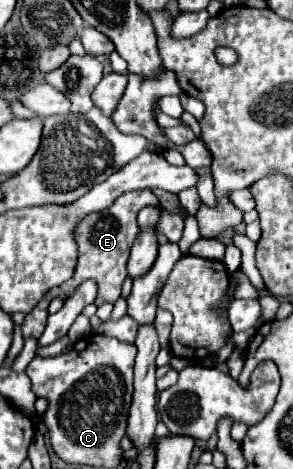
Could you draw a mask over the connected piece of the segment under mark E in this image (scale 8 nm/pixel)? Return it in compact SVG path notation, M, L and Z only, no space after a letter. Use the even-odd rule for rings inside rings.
M136 190L136 192L126 192L124 196L120 196L118 200L114 200L114 204L110 208L104 208L100 212L92 212L88 218L84 218L78 226L76 226L76 240L78 240L78 264L74 268L74 276L70 280L66 280L62 286L52 288L48 294L44 294L44 300L40 304L36 304L36 308L32 312L26 314L24 324L22 324L22 332L24 338L26 336L34 336L38 338L44 332L46 326L46 318L48 318L48 304L54 298L66 298L70 296L80 282L84 280L94 280L98 286L98 296L96 296L96 306L104 304L104 302L116 302L120 298L120 290L122 290L122 282L126 278L126 262L130 256L130 248L136 240L136 234L140 232L140 226L136 222L136 214L140 212L140 208L148 206L148 204L158 204L158 196L152 190Z

